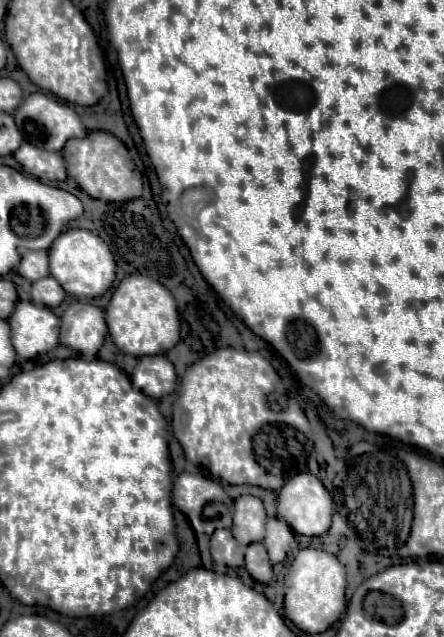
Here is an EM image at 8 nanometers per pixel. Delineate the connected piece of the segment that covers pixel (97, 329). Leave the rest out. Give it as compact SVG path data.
M73 302L61 316L59 342L85 356L95 356L105 340L107 324L101 308L89 302Z

